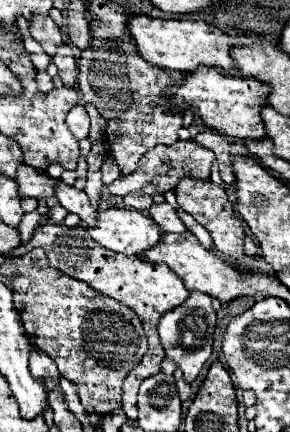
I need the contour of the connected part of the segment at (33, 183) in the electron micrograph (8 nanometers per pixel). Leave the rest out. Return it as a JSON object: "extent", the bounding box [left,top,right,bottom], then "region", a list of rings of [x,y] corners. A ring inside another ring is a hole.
{"extent":[16,166,56,198],"region":[[[20,166],[16,174],[16,182],[20,186],[22,196],[34,196],[34,198],[48,198],[56,192],[56,182],[46,174],[32,170],[30,166]]]}

